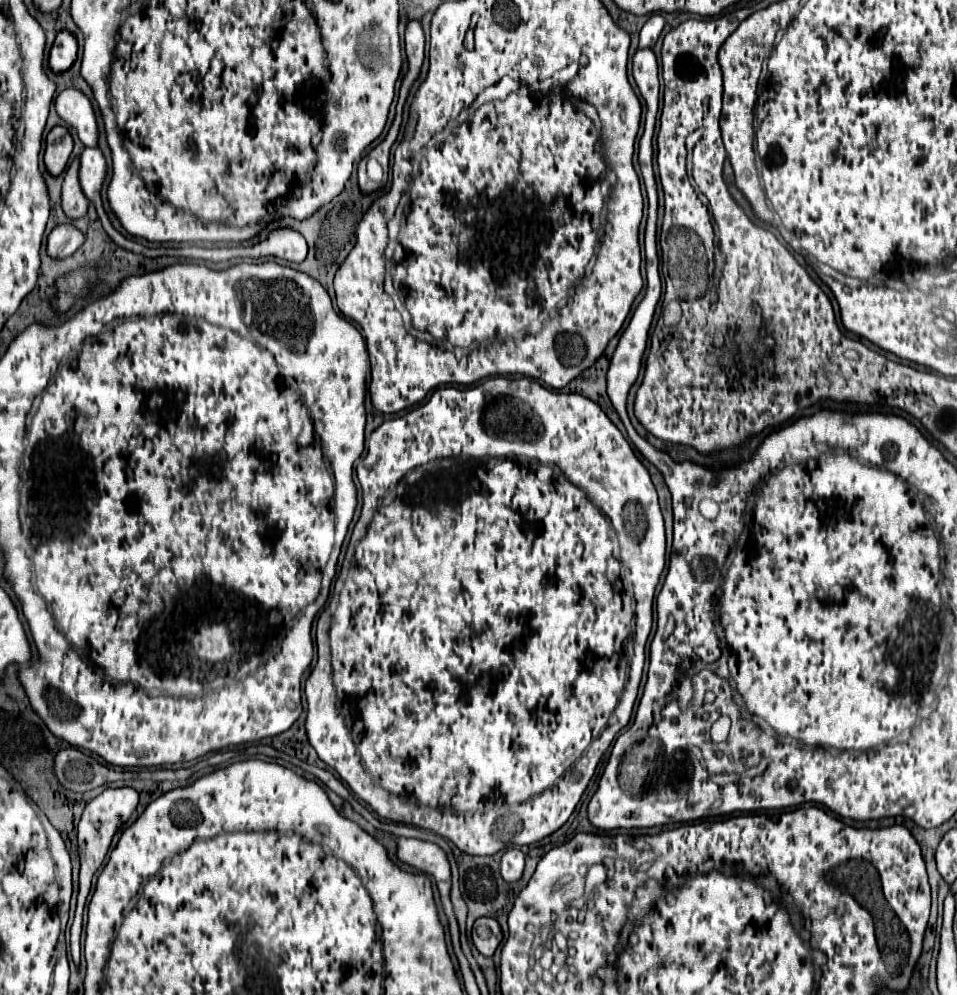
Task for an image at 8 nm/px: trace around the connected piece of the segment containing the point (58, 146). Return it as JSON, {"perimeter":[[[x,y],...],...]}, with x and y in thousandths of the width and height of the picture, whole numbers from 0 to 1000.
{"perimeter":[[[64,127],[55,129],[49,137],[49,149],[47,149],[47,157],[45,157],[49,173],[53,177],[62,177],[68,171],[74,153],[76,153],[74,135]]]}

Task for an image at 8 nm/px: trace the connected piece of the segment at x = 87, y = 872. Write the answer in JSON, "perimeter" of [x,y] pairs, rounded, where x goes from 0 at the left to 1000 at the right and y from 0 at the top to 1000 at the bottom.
{"perimeter":[[[112,792],[108,794],[101,802],[97,802],[89,814],[87,814],[87,820],[85,820],[85,826],[83,826],[83,862],[85,862],[85,882],[83,882],[83,901],[80,901],[80,915],[78,915],[78,925],[74,929],[74,945],[72,945],[72,951],[74,951],[74,961],[76,961],[76,967],[78,971],[83,971],[83,963],[85,963],[85,940],[87,935],[87,911],[89,911],[89,905],[91,905],[91,898],[95,894],[95,884],[97,884],[97,878],[106,872],[110,860],[112,860],[112,854],[118,846],[118,840],[120,836],[131,828],[131,824],[137,822],[137,818],[141,816],[145,808],[145,798],[139,794],[139,792]]]}

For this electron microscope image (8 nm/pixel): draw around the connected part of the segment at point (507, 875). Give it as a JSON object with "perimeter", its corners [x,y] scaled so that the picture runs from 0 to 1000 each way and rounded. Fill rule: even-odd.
{"perimeter":[[[532,852],[524,860],[521,876],[524,876],[528,886],[540,886],[544,882],[544,878],[546,878],[546,870],[549,870],[546,856],[540,854],[540,852]]]}

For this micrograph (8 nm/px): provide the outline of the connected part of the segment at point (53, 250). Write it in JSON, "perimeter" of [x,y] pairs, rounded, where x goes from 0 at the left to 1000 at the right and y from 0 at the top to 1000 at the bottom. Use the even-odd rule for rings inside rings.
{"perimeter":[[[74,225],[60,227],[49,239],[49,255],[53,259],[70,259],[80,249],[85,249],[87,243],[89,243],[89,237],[78,227]]]}

